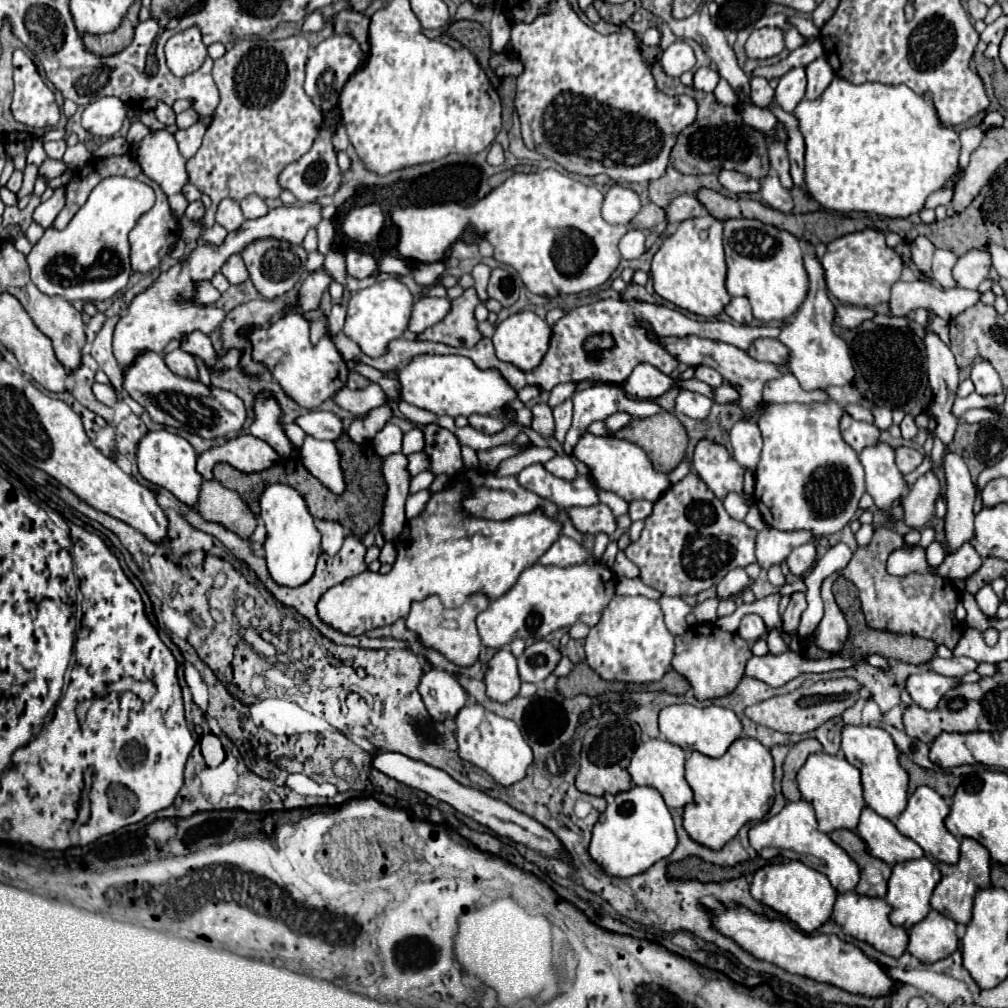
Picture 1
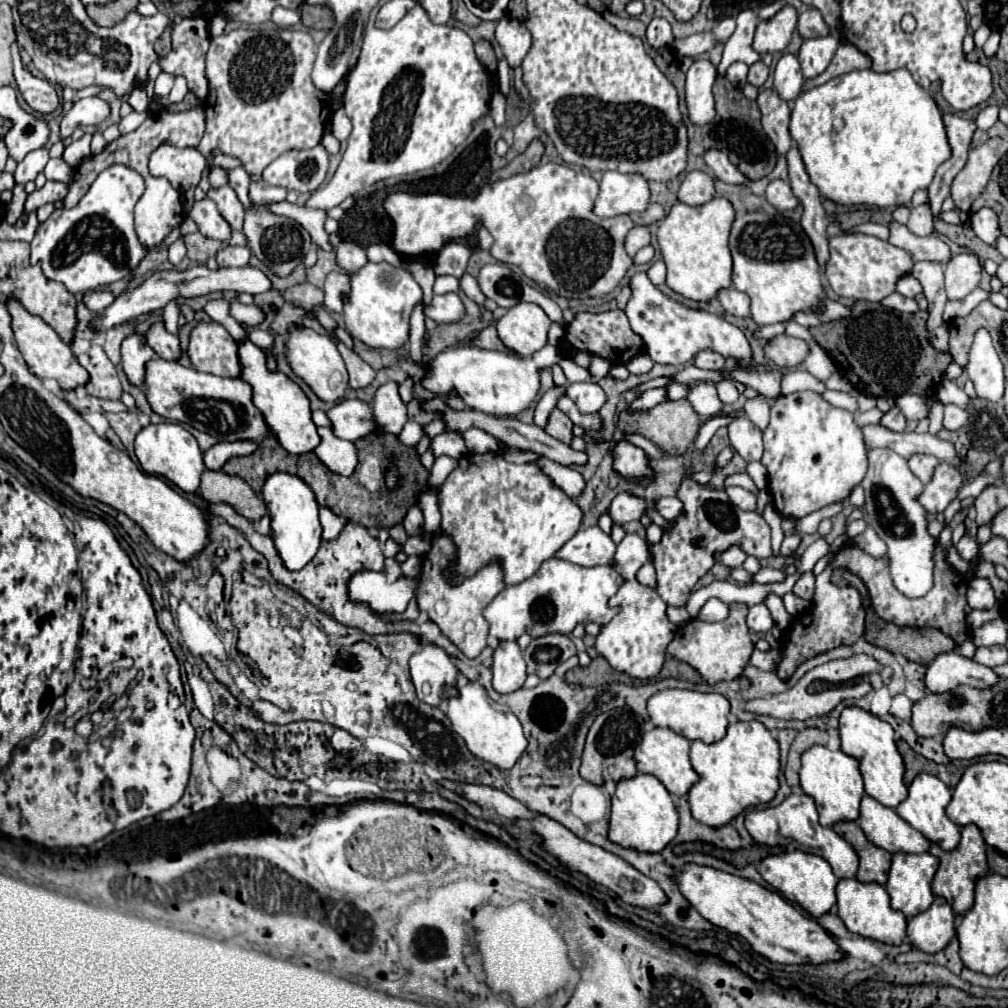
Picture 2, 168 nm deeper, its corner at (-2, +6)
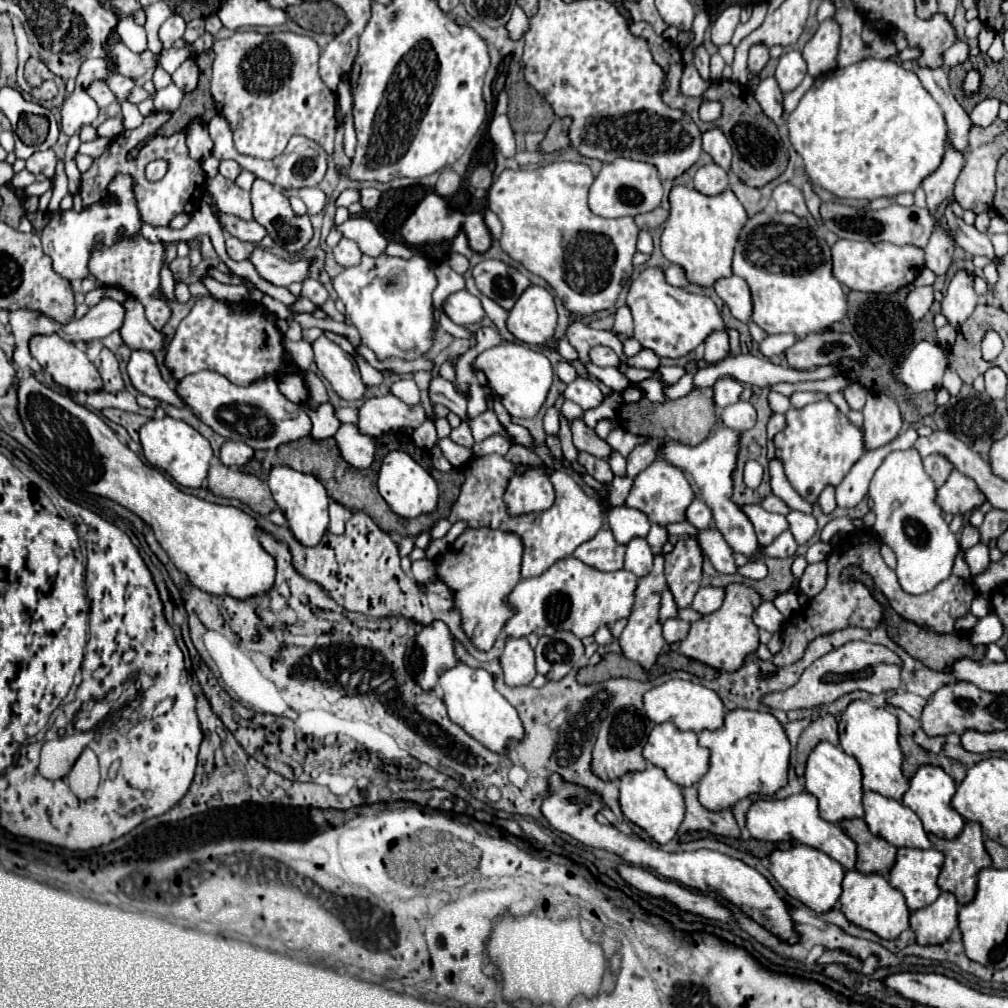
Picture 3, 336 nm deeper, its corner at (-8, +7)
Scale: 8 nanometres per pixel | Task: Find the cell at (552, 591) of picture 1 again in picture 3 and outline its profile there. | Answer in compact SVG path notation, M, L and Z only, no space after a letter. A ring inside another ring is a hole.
M568 556L550 566L544 574L520 580L520 584L508 596L508 602L516 608L516 614L508 620L504 632L508 636L522 638L532 632L544 636L558 630L570 630L578 638L588 638L600 626L608 626L630 616L636 586L638 576L628 570L600 572L578 558Z

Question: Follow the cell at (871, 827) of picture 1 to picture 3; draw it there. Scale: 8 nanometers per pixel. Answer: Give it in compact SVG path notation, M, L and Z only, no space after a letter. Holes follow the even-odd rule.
M866 790L862 796L864 821L870 832L888 840L892 846L902 848L930 848L928 834L922 828L920 818L898 800L886 798L878 792Z

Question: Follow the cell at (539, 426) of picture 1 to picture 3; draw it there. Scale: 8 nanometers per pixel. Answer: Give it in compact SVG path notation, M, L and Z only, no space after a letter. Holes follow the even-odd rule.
M574 420L572 422L572 436L574 436L574 446L582 452L588 452L592 456L598 456L598 458L604 458L608 460L610 458L610 444L602 438L598 438L594 434L592 428L588 428L582 420Z

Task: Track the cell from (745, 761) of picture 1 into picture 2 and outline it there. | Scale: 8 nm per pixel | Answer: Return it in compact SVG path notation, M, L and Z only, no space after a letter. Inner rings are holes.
M758 721L730 723L726 737L710 745L694 741L690 747L690 763L700 777L688 793L690 811L698 823L708 827L724 827L746 807L770 803L778 791L778 743Z

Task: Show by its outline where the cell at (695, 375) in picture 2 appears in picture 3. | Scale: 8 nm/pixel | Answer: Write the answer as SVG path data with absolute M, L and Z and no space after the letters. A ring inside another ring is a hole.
M624 362L620 364L620 370L626 374L626 378L630 382L638 382L638 380L646 380L646 378L652 378L652 376L658 376L656 372L648 372L648 370L638 370L638 368L628 368Z

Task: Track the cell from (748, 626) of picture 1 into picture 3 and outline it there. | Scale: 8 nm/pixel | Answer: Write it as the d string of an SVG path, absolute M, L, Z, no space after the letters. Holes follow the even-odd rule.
M762 602L756 608L752 620L754 620L754 624L758 628L764 628L764 630L768 630L772 634L780 632L782 630L782 624L784 624L784 616L778 612L778 608L774 606L774 602Z

